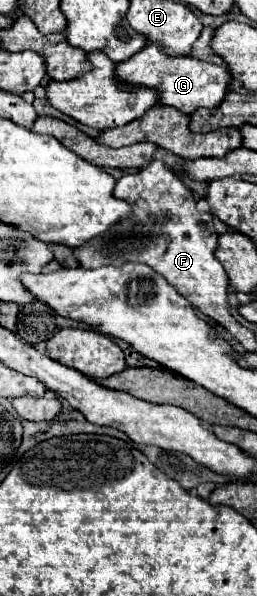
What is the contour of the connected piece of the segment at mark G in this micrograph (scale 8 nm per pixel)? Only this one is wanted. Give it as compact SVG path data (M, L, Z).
M147 43L147 47L143 47L141 53L133 55L133 59L117 63L117 77L131 85L157 89L161 93L159 101L163 105L173 105L187 115L195 113L195 109L199 107L215 109L223 101L231 81L231 73L223 65L201 61L191 55L167 55L159 43Z

